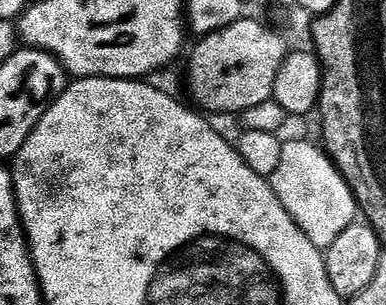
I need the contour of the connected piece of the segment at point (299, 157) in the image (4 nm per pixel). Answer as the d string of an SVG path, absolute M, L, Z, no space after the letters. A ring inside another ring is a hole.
M284 141L282 157L278 159L278 169L270 178L272 190L276 192L282 207L321 251L328 249L346 227L357 224L358 210L356 200L342 175L334 167L327 153L319 144L311 145L308 141Z

